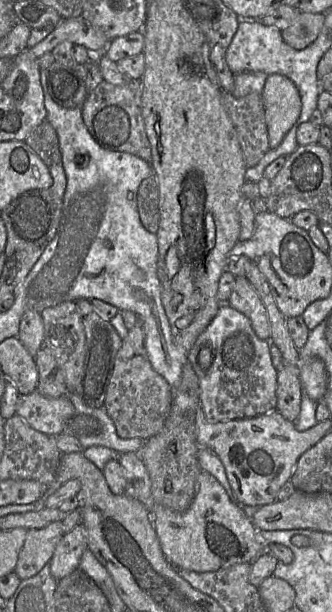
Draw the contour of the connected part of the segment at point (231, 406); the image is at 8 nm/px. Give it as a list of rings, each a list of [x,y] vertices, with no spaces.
[[[228,303],[221,304],[213,320],[198,336],[195,345],[209,346],[212,351],[209,368],[202,369],[199,365],[192,365],[199,381],[200,406],[209,423],[254,418],[275,410],[278,372],[272,365],[270,342],[256,336],[245,315]]]

